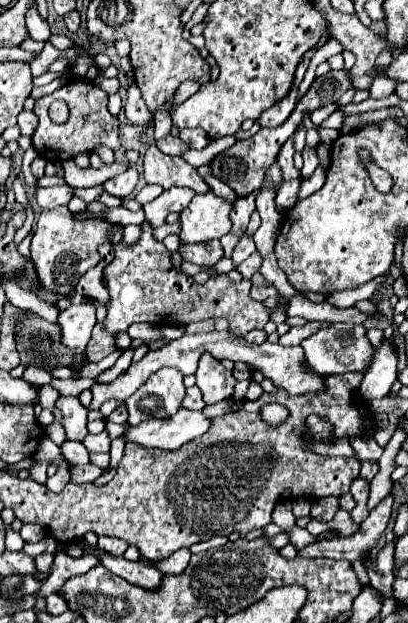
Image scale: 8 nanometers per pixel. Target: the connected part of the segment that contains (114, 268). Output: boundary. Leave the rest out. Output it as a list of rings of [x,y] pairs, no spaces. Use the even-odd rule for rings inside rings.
[[[148,221],[142,223],[142,235],[136,243],[124,245],[118,243],[114,245],[114,259],[104,267],[102,279],[104,287],[110,293],[108,299],[108,313],[102,323],[96,323],[92,331],[92,339],[86,347],[88,361],[98,363],[106,355],[110,355],[116,349],[116,335],[126,333],[132,323],[154,323],[154,325],[164,325],[164,323],[194,323],[210,317],[224,317],[230,323],[230,333],[236,337],[244,337],[252,329],[262,329],[268,321],[274,309],[264,307],[262,303],[250,299],[248,291],[252,287],[250,281],[240,281],[234,283],[230,281],[228,275],[216,275],[210,277],[206,283],[198,285],[192,277],[184,275],[178,271],[172,261],[170,253],[164,247],[162,241],[156,241],[152,237],[152,227]],[[214,283],[234,283],[228,289],[212,289]],[[156,319],[170,319],[170,321],[156,321]]]

